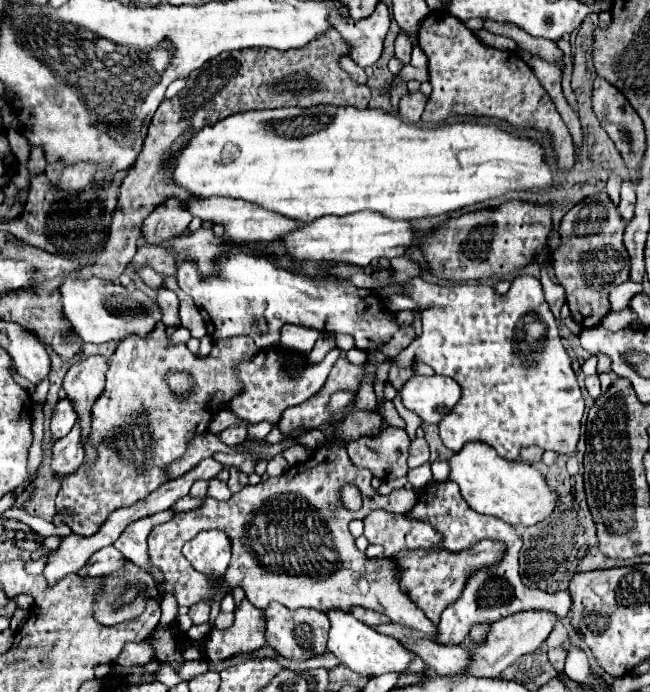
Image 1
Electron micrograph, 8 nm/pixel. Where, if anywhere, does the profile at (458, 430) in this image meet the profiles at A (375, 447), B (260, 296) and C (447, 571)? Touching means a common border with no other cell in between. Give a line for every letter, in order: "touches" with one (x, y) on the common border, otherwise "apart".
A: apart
B: touches (407, 346)
C: apart

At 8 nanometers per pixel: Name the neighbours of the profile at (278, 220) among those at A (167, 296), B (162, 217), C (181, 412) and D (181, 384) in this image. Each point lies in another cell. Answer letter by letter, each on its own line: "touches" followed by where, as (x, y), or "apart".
A: apart
B: touches (187, 209)
C: apart
D: apart

